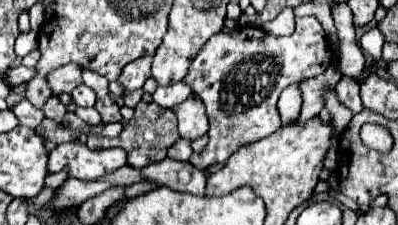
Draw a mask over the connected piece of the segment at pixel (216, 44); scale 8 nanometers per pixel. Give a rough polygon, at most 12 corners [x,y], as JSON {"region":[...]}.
{"region":[[315,16],[293,36],[221,30],[185,84],[209,116],[205,170],[281,126],[283,88],[335,56]]}

